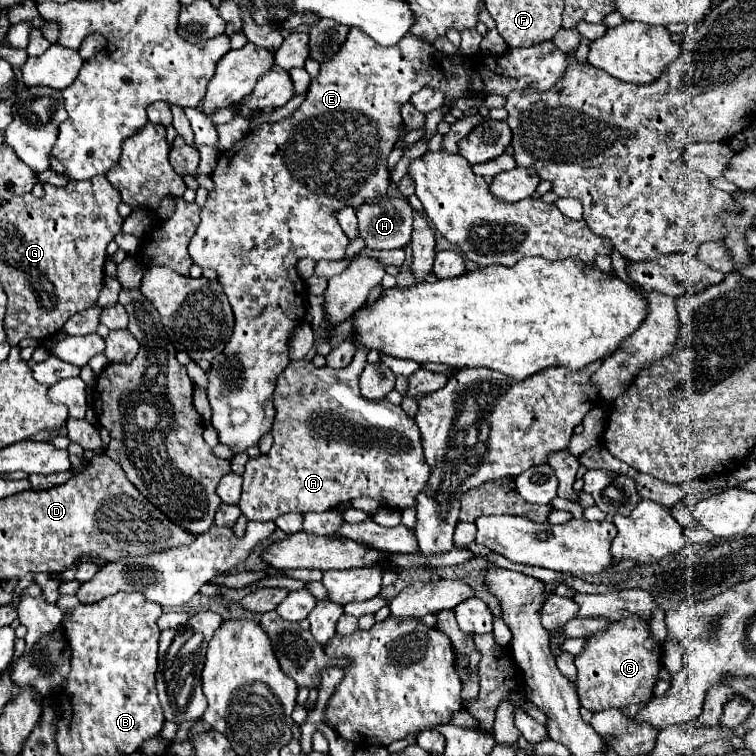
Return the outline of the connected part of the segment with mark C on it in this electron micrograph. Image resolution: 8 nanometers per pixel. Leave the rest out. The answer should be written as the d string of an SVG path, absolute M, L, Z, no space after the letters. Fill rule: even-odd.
M628 617L616 621L610 629L588 637L586 649L576 657L576 689L580 705L592 713L600 713L610 707L628 707L652 699L652 685L658 679L662 647L652 639L646 621L640 617ZM656 645L656 653L652 649Z

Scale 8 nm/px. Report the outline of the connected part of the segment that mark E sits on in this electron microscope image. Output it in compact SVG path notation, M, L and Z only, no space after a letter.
M350 29L346 43L334 61L322 65L318 77L310 83L304 103L292 117L278 123L262 123L232 151L224 151L212 171L214 189L200 211L200 225L192 237L188 251L196 265L210 267L218 273L230 307L234 311L234 331L224 351L214 357L208 371L208 401L212 405L212 427L220 435L220 443L232 445L236 453L256 445L274 421L274 389L278 375L288 365L288 343L294 329L306 317L306 283L296 273L296 263L304 257L342 259L348 237L338 225L336 213L344 207L360 207L386 197L390 173L386 167L388 153L394 149L402 117L400 107L422 87L440 89L446 97L466 97L470 91L484 95L522 89L536 81L538 89L550 89L566 71L566 55L552 41L532 45L528 49L508 49L504 55L468 55L458 67L448 55L426 45L420 37L406 33L396 47L382 47L366 37L360 29Z

